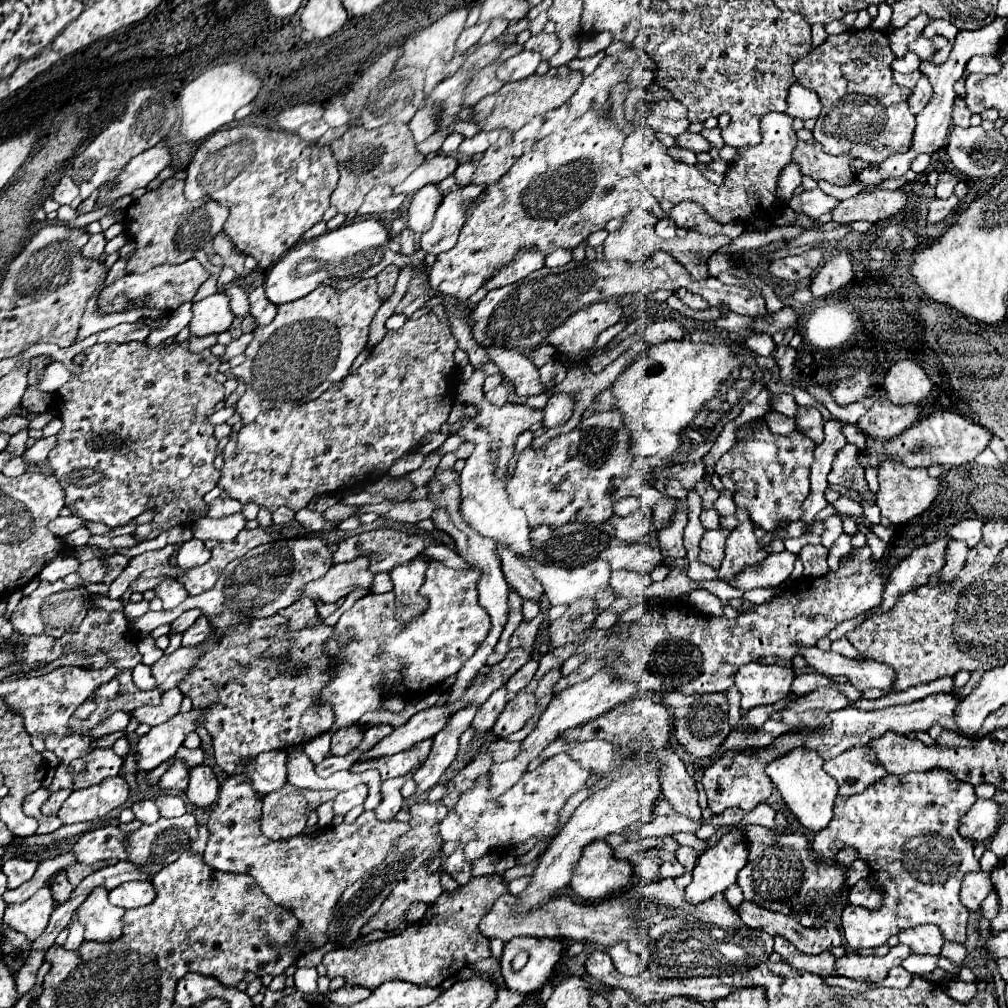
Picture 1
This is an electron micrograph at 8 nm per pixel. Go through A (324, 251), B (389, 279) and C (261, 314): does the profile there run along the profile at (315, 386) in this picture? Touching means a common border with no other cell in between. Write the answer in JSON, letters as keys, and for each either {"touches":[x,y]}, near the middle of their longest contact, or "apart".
{"A":{"touches":[327,286]},"B":{"touches":[376,290]},"C":{"touches":[272,320]}}

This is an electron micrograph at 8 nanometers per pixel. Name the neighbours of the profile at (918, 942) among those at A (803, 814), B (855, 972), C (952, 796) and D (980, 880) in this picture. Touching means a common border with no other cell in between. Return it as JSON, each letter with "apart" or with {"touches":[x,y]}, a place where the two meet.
{"A":"apart","B":{"touches":[907,946]},"C":{"touches":[924,924]},"D":"apart"}

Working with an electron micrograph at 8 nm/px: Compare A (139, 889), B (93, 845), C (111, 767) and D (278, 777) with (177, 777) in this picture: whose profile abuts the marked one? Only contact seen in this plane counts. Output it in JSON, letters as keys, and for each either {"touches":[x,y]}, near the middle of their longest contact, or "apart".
{"A":"apart","B":"apart","C":"apart","D":"apart"}

